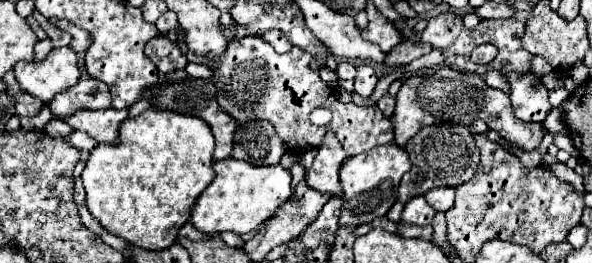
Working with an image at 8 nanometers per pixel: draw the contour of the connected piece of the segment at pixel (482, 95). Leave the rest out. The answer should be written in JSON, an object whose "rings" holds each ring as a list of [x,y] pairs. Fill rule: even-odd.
{"rings":[[[449,70],[441,72],[423,72],[411,76],[403,82],[397,94],[395,106],[395,144],[405,146],[411,136],[415,136],[421,128],[439,124],[439,122],[457,122],[457,124],[471,124],[473,120],[485,120],[489,128],[497,130],[501,138],[517,144],[521,150],[533,150],[541,144],[545,128],[539,122],[521,122],[513,116],[513,108],[509,108],[509,96],[505,92],[489,88],[485,84],[485,76]]]}

